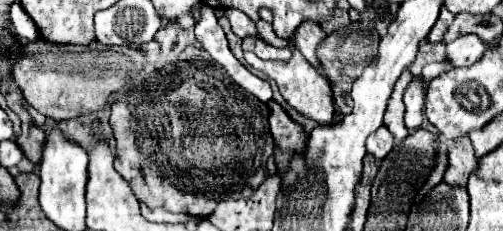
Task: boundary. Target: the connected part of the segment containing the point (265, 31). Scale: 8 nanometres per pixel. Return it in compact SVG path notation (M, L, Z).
M260 19L256 23L256 27L258 29L258 32L261 36L261 38L267 42L268 44L277 47L277 48L283 48L288 45L287 40L278 38L276 34L273 31L272 25L262 19Z

